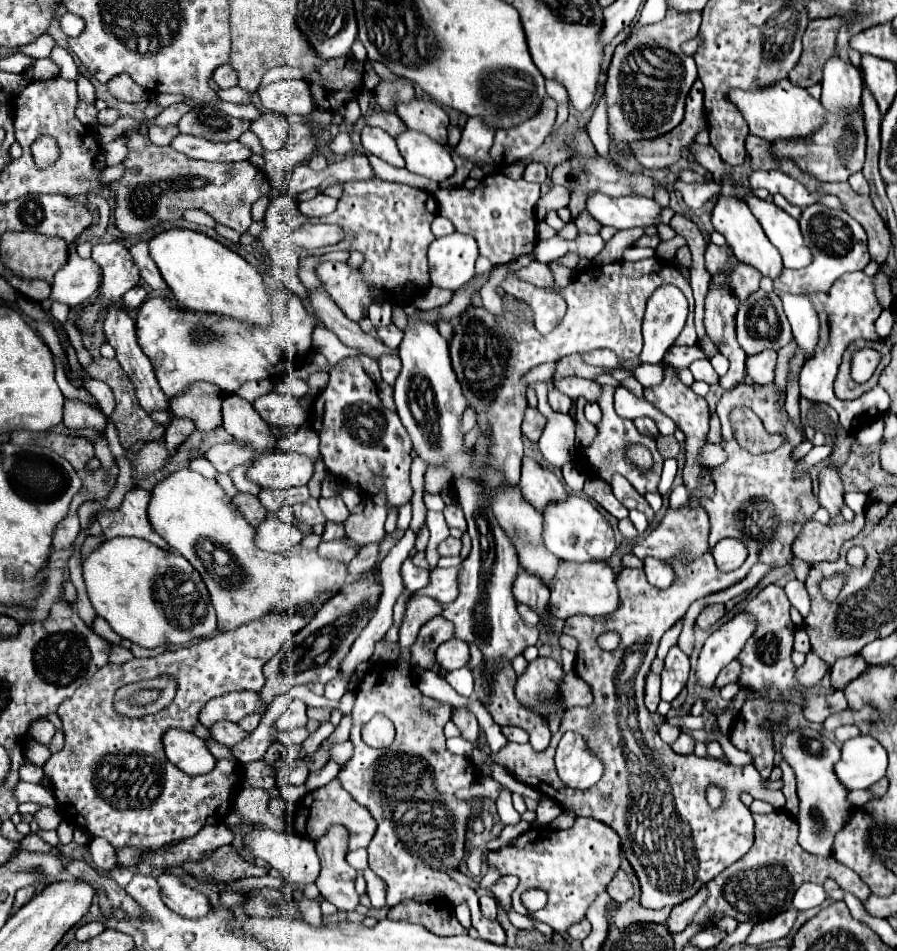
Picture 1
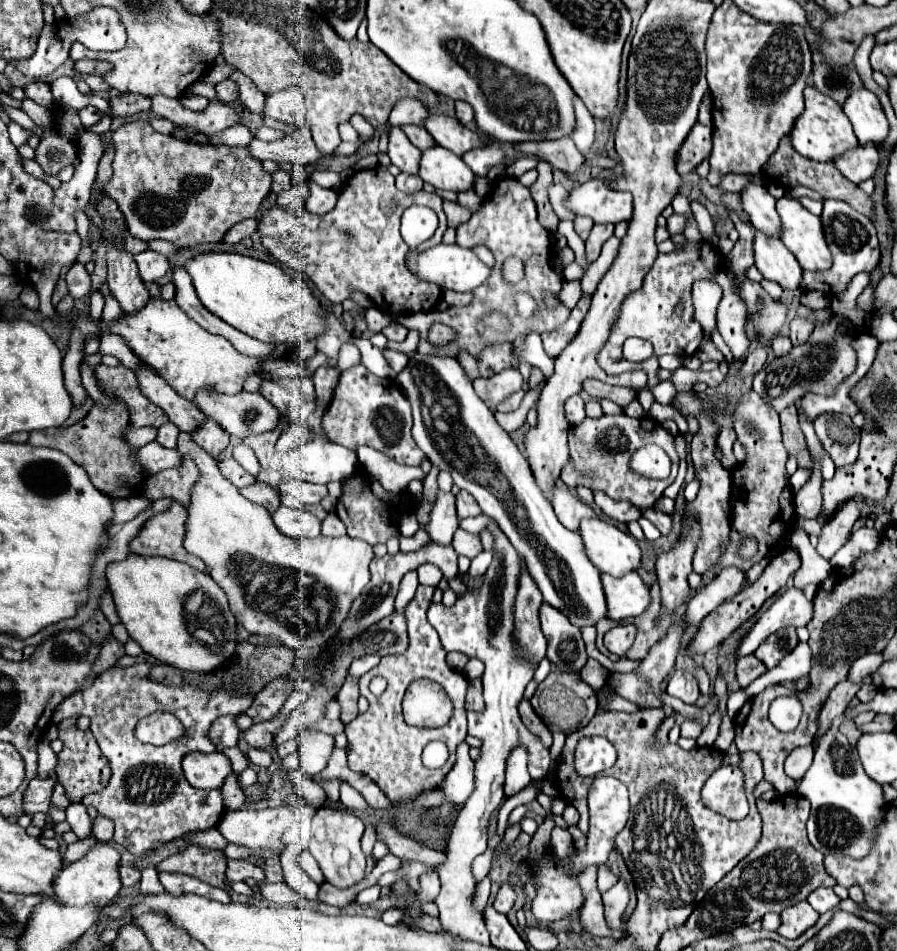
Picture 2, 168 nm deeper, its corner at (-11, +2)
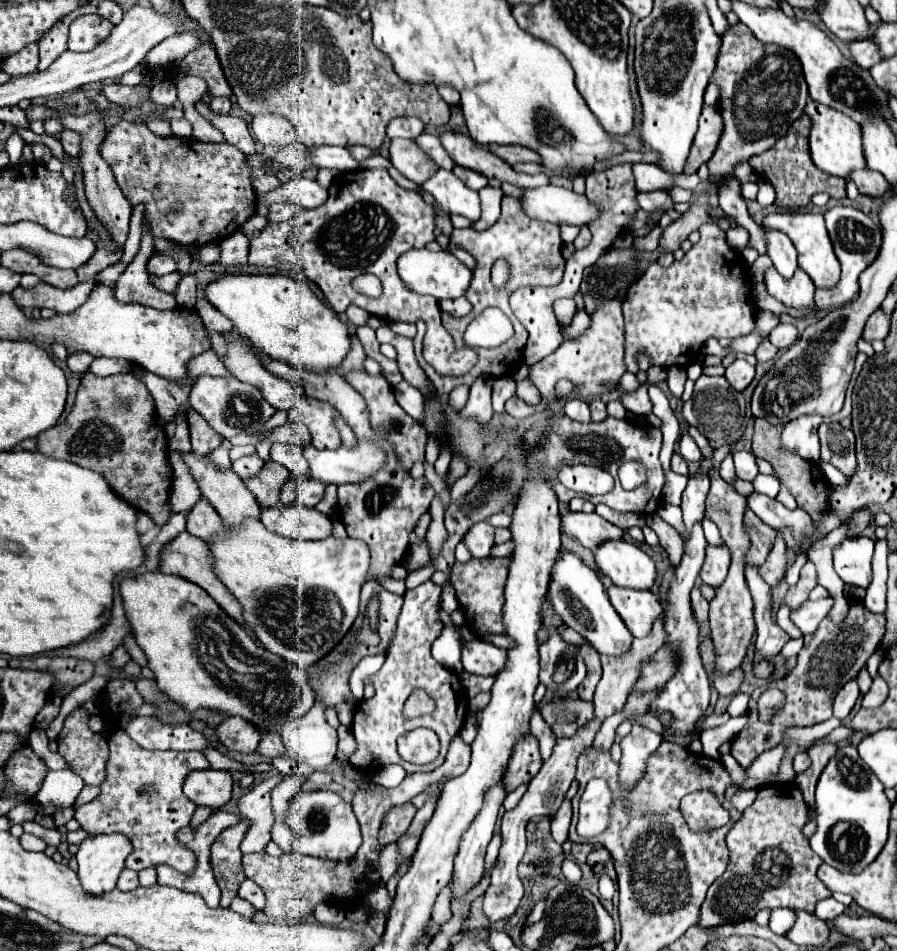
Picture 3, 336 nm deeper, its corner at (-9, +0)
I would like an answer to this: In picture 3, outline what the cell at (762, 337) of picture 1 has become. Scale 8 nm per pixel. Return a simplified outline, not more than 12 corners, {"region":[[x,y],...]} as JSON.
{"region":[[733,361],[725,379],[737,391],[745,391],[755,377],[755,367]]}

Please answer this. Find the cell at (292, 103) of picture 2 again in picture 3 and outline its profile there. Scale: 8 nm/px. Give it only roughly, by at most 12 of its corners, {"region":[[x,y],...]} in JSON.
{"region":[[255,115],[251,129],[263,145],[297,143],[293,125],[281,115]]}

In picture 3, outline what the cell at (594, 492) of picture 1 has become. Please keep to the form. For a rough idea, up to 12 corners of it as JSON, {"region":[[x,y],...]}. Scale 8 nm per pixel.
{"region":[[599,503],[595,513],[605,521],[629,529],[645,527],[645,517],[635,513],[617,513]]}

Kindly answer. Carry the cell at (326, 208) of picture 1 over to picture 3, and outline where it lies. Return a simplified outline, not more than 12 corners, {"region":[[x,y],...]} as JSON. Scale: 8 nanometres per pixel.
{"region":[[309,179],[287,181],[257,195],[257,207],[287,201],[313,209],[327,189]]}

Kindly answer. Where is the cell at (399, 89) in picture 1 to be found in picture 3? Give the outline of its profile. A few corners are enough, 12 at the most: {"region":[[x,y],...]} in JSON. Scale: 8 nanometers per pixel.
{"region":[[397,117],[389,123],[389,139],[415,139],[423,133],[417,117]]}

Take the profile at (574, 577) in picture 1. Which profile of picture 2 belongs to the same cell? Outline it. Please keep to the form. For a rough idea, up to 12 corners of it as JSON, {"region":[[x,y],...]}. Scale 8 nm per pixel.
{"region":[[637,573],[601,575],[607,617],[641,615],[649,587]]}

